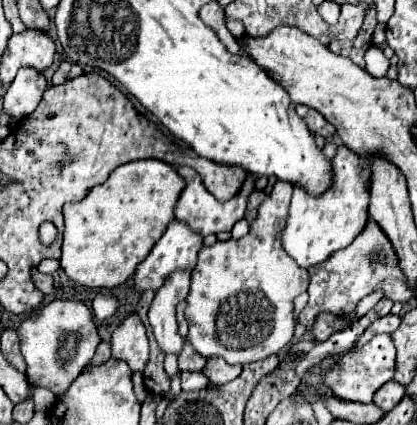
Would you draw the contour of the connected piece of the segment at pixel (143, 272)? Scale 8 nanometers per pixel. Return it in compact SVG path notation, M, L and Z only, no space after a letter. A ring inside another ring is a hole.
M175 218L167 226L167 230L159 238L159 242L153 246L153 250L149 252L149 256L139 264L139 268L135 272L135 288L139 292L145 292L149 288L157 290L157 288L161 288L163 280L171 272L175 272L179 268L195 268L195 264L197 264L197 252L201 250L201 246L203 246L203 236L197 234L195 230L189 230L189 226L185 226L181 220Z

